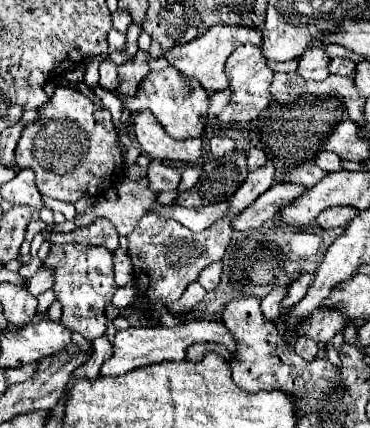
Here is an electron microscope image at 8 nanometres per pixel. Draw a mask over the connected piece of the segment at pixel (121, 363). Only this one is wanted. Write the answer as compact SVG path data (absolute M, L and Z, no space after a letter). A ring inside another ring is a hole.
M189 320L171 328L165 326L145 326L145 328L127 328L115 334L113 356L101 366L103 376L121 376L127 370L141 368L155 362L179 362L185 358L185 350L195 342L217 342L233 352L233 338L229 336L223 322L215 320Z

